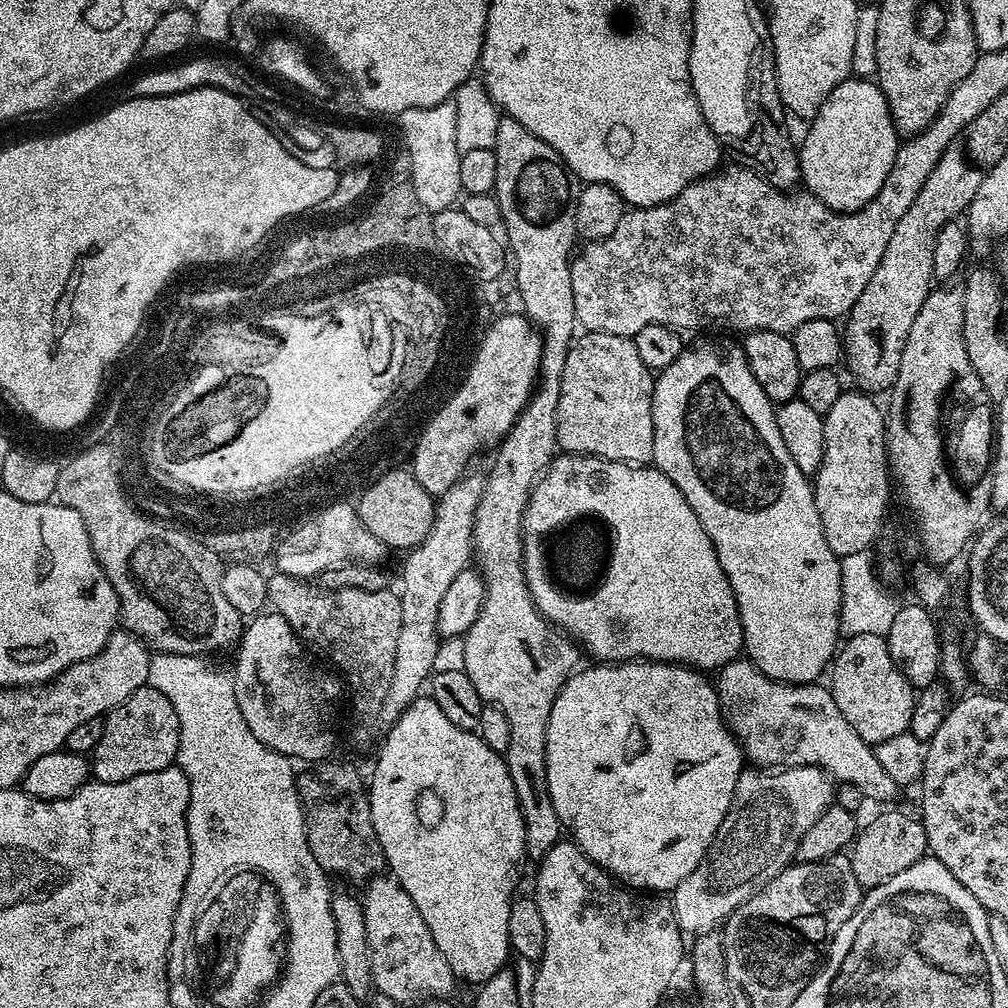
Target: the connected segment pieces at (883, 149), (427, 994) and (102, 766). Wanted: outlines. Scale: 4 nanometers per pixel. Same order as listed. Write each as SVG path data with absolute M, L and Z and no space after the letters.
M849 78L837 85L833 89L832 94L825 101L824 105L818 110L817 114L807 125L808 133L804 136L804 145L799 145L798 151L800 154L800 179L803 187L811 192L813 196L820 199L827 208L833 208L836 212L857 212L858 209L864 208L870 201L876 197L878 190L882 190L882 186L886 182L886 178L890 174L890 166L894 166L894 158L898 147L898 133L892 115L888 109L886 98L882 94L880 85L868 78Z
M377 874L367 881L368 888L362 895L364 917L366 918L366 942L370 942L370 970L375 991L382 996L389 996L397 1005L416 1004L419 1000L431 1002L444 1000L458 985L457 977L452 975L446 958L442 958L442 950L434 946L434 938L422 918L418 914L418 906L406 894L406 890L396 879L388 874Z
M147 686L134 690L126 702L103 717L104 729L90 755L90 772L101 784L126 782L138 774L166 770L176 764L180 745L178 714L166 694Z

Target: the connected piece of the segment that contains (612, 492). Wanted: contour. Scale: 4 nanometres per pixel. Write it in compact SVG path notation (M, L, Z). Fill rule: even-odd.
M557 454L553 456L551 464L544 469L536 485L532 487L532 493L528 500L540 500L534 504L532 512L524 512L524 516L540 516L536 522L536 530L540 532L540 536L544 536L544 532L548 532L548 528L556 528L556 524L564 524L564 520L572 520L572 516L578 516L580 512L600 512L600 516L606 517L616 527L616 532L620 532L620 540L616 540L614 546L616 548L616 560L610 560L612 576L608 576L608 584L599 584L593 591L596 592L593 596L571 596L568 593L571 591L568 590L561 590L558 594L554 594L548 588L548 584L540 584L540 588L528 588L530 598L536 609L544 616L549 617L552 623L565 633L573 634L572 632L576 632L577 637L575 636L575 639L579 641L582 648L582 643L584 643L584 648L590 655L596 656L592 658L600 662L662 660L673 664L691 666L697 670L709 670L708 668L719 670L741 655L744 647L744 631L740 625L740 615L734 598L734 590L730 590L726 574L722 570L722 562L718 562L718 554L710 542L710 534L706 534L702 522L698 522L698 514L694 514L694 510L690 506L690 502L686 502L682 490L678 490L678 486L674 486L674 482L670 482L670 478L666 478L666 474L662 474L659 468L623 464L617 460L603 460L600 456Z

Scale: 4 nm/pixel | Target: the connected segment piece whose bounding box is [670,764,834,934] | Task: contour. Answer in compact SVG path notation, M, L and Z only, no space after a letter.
M810 764L779 770L745 767L736 783L730 810L716 831L716 840L702 862L698 862L695 870L688 872L671 893L672 909L681 932L703 934L713 931L723 925L738 906L778 878L778 874L793 863L802 834L818 822L833 800L834 781L821 768Z

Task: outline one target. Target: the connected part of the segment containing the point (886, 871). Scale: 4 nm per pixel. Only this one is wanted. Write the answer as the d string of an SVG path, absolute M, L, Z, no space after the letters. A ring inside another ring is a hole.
M884 812L876 816L868 825L861 827L850 845L850 859L854 878L858 878L861 889L867 890L882 886L894 874L910 870L928 852L928 839L923 823L907 816L904 812Z

